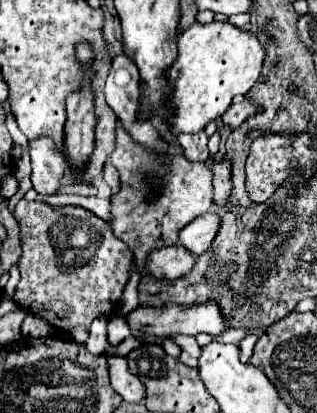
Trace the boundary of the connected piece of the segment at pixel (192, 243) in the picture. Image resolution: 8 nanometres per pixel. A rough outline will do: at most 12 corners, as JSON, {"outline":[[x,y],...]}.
{"outline":[[205,213],[181,229],[179,243],[203,255],[221,217]]}

